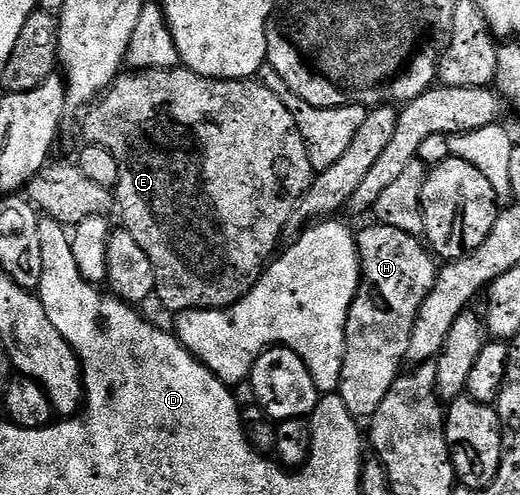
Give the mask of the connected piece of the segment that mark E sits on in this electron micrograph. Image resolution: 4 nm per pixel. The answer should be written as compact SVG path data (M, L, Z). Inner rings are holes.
M179 67L176 69L144 69L138 72L123 72L117 79L110 84L109 89L102 94L101 98L89 106L85 110L86 118L82 121L82 133L86 136L87 142L95 145L102 145L108 151L112 151L112 155L116 155L116 163L120 167L120 179L116 186L116 213L122 216L120 222L121 228L128 231L128 235L132 235L132 239L136 239L137 245L143 249L144 255L148 255L148 260L152 262L152 271L154 272L154 297L164 308L170 312L170 315L177 315L184 311L192 311L193 309L227 309L229 305L234 305L240 299L244 299L248 295L248 291L252 291L252 287L257 283L259 277L262 276L268 262L275 256L276 248L274 244L283 240L282 232L288 223L288 219L292 215L292 211L296 207L296 203L304 192L304 187L314 182L316 171L310 162L310 156L306 150L306 140L302 137L300 127L296 123L296 119L292 115L292 111L288 111L288 107L284 107L284 103L280 103L280 99L276 95L272 95L272 91L268 91L268 87L264 87L261 81L257 79L247 79L245 81L216 81L213 77L205 77L204 75L196 75L190 69Z

